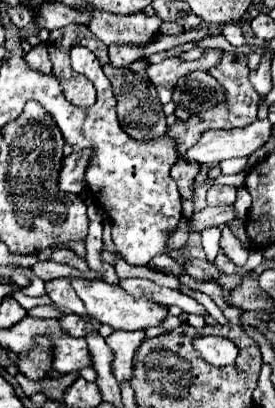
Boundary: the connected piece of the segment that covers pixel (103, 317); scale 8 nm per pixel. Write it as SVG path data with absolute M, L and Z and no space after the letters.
M67 278L71 288L77 292L77 296L85 302L85 308L89 312L91 318L109 324L111 328L121 328L121 330L139 330L139 328L149 328L149 326L157 326L165 316L167 316L167 308L159 306L151 300L143 300L143 298L133 298L129 296L121 286L111 286L103 280L87 280L87 278Z

